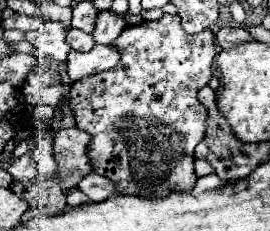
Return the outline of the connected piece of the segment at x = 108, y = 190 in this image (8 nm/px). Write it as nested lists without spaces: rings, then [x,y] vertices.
[[[89,172],[89,174],[77,184],[77,188],[79,188],[83,194],[87,194],[91,202],[103,202],[103,200],[111,198],[113,192],[115,192],[115,184],[109,182],[109,180],[105,180],[105,176],[99,176],[99,174],[95,174],[95,172]]]

